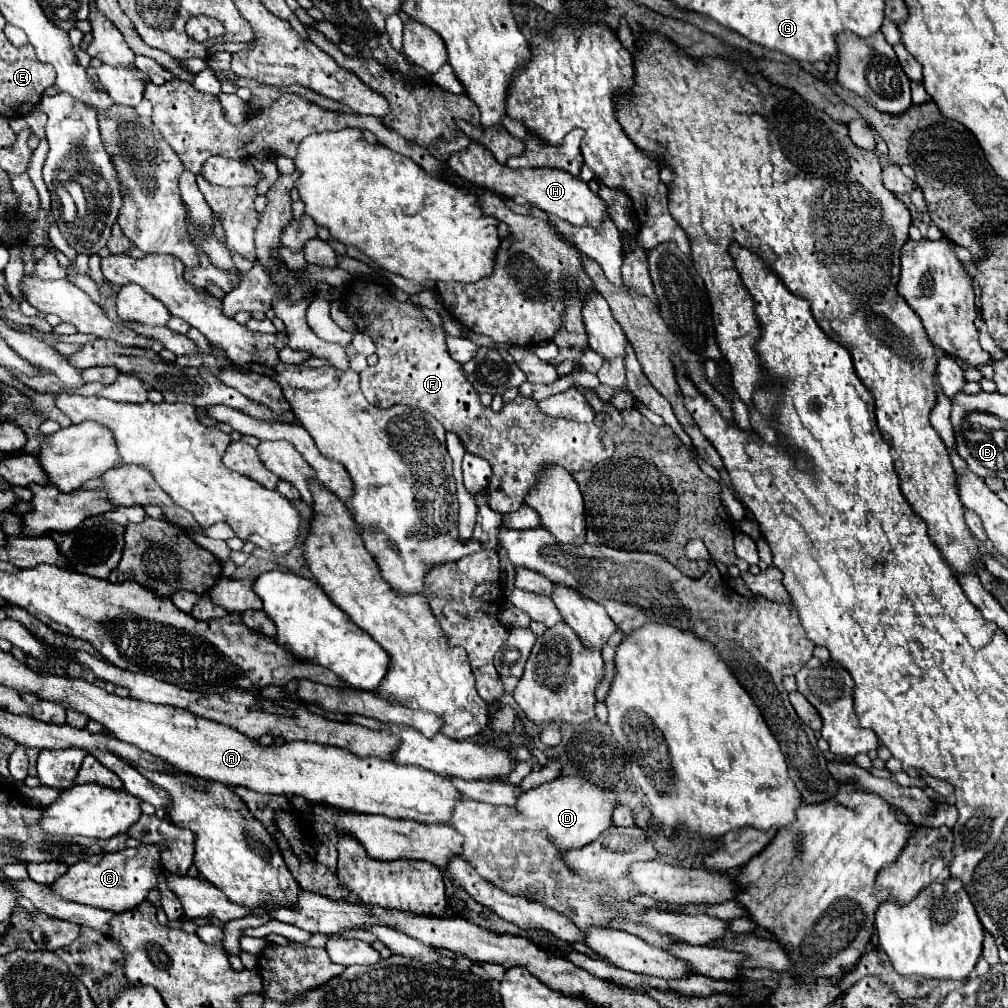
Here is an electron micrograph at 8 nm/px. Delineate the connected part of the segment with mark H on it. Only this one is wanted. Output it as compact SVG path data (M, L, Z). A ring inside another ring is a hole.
M471 143L465 151L461 153L453 153L451 159L447 161L449 169L453 169L459 177L467 179L473 185L491 189L499 195L505 197L525 197L527 203L543 209L549 215L555 215L559 219L565 219L567 223L575 225L575 227L585 227L591 225L593 229L599 229L603 225L605 219L609 219L609 211L607 211L607 203L595 195L585 181L581 181L579 177L569 175L567 171L561 169L509 169L507 165L501 165L495 161L495 157L485 151L479 143Z

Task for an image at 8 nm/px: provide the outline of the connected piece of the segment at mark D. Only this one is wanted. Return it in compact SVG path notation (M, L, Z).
M557 777L555 781L525 791L515 803L515 809L521 815L527 815L531 819L541 819L547 839L559 851L579 849L595 841L607 827L611 827L613 807L615 807L615 795L611 791L599 789L579 777Z

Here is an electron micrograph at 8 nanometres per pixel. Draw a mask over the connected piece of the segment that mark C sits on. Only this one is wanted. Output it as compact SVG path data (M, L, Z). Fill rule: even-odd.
M143 845L139 849L123 849L117 853L95 855L95 863L81 861L71 865L67 873L51 885L51 891L63 897L65 901L91 905L111 913L125 913L147 899L149 891L157 885L159 873L161 867L157 845Z

